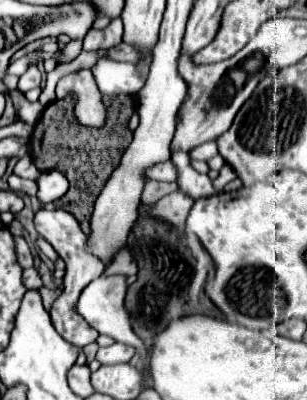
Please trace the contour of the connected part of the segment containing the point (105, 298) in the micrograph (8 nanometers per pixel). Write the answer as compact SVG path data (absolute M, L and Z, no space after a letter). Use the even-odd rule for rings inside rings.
M101 276L101 278L95 278L89 286L83 288L77 304L75 304L75 310L77 314L89 324L93 326L99 334L109 334L113 336L115 340L125 340L127 344L135 346L135 349L141 352L141 368L140 373L142 376L143 383L143 373L148 364L147 361L147 348L143 346L143 342L135 336L135 332L131 330L131 322L129 322L129 314L125 312L123 308L123 298L125 298L125 290L127 290L127 284L125 284L125 278L123 276ZM115 302L115 304L113 304ZM107 324L113 324L111 330L107 330Z

